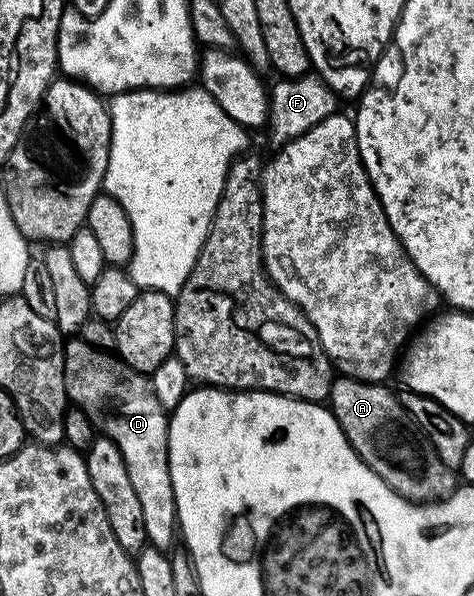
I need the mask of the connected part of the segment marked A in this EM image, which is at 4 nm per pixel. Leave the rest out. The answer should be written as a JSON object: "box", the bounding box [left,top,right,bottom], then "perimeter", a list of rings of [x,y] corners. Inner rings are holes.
{"box":[328,376,458,502],"perimeter":[[[349,376],[337,377],[330,388],[330,397],[328,399],[331,414],[340,424],[341,430],[344,431],[347,440],[350,442],[350,446],[353,449],[360,448],[362,450],[359,456],[362,459],[368,458],[372,462],[370,468],[384,479],[385,483],[392,487],[396,493],[404,496],[410,502],[439,501],[457,489],[458,478],[450,478],[450,486],[448,487],[448,476],[442,472],[442,468],[440,468],[440,464],[436,460],[432,464],[432,476],[416,482],[408,474],[404,474],[402,469],[378,462],[374,450],[368,446],[372,431],[378,431],[381,423],[386,418],[398,416],[399,408],[396,408],[396,406],[399,402],[397,395],[387,388],[388,386],[383,383],[362,382]]]}

